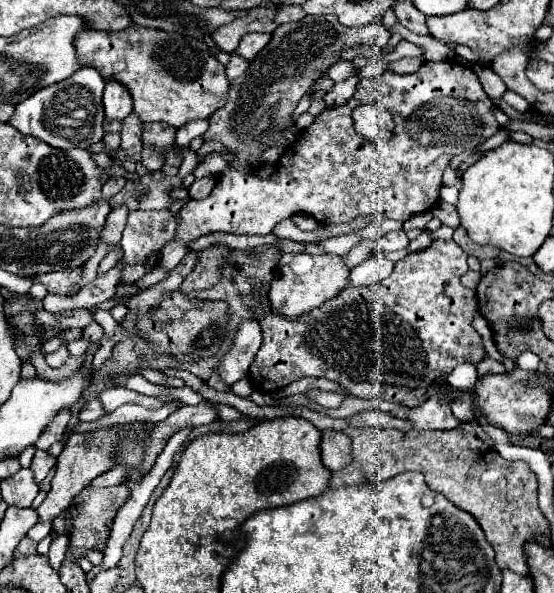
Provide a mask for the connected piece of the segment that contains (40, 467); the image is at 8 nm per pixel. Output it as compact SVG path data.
M37 450L35 456L33 456L33 462L31 462L31 470L33 470L33 476L35 476L35 482L41 484L47 476L47 472L55 466L55 458L51 458L47 452L41 452Z

